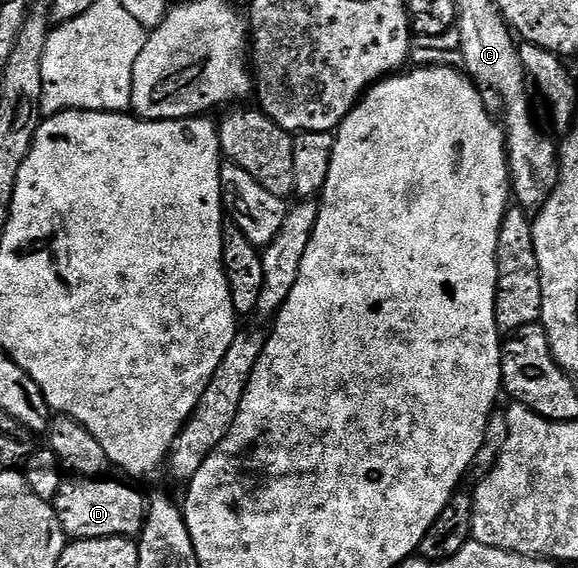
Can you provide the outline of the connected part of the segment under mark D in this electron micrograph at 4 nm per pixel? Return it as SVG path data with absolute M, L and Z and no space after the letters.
M81 477L73 482L77 483L62 482L59 493L51 500L70 540L107 537L136 540L140 536L147 518L147 499L135 488L116 483L113 477Z

